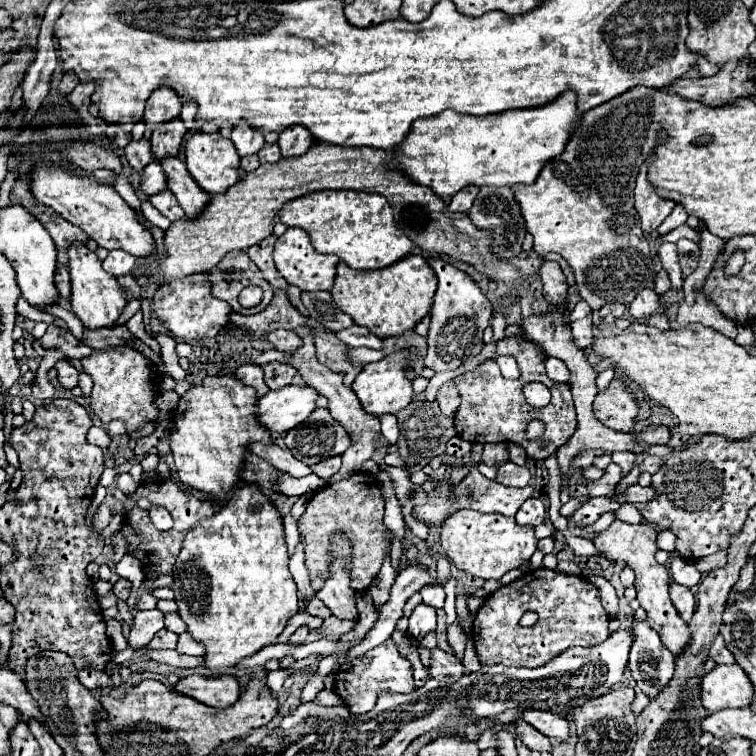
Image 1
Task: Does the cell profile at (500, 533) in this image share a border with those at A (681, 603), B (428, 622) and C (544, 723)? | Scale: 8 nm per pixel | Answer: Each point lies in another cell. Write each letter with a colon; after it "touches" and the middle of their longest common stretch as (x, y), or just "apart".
A: apart
B: apart
C: apart

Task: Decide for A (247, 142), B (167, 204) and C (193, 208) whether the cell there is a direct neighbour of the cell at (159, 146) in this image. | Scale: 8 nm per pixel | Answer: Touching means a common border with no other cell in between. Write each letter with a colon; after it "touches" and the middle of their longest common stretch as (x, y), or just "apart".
A: apart
B: apart
C: touches (168, 157)

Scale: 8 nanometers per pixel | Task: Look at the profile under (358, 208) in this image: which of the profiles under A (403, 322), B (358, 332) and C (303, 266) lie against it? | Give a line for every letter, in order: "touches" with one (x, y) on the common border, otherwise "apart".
A: touches (376, 268)
B: apart
C: touches (312, 244)

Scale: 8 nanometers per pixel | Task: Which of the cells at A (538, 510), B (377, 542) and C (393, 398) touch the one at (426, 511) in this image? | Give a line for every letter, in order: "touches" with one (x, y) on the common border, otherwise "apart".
A: touches (521, 505)
B: apart
C: apart

